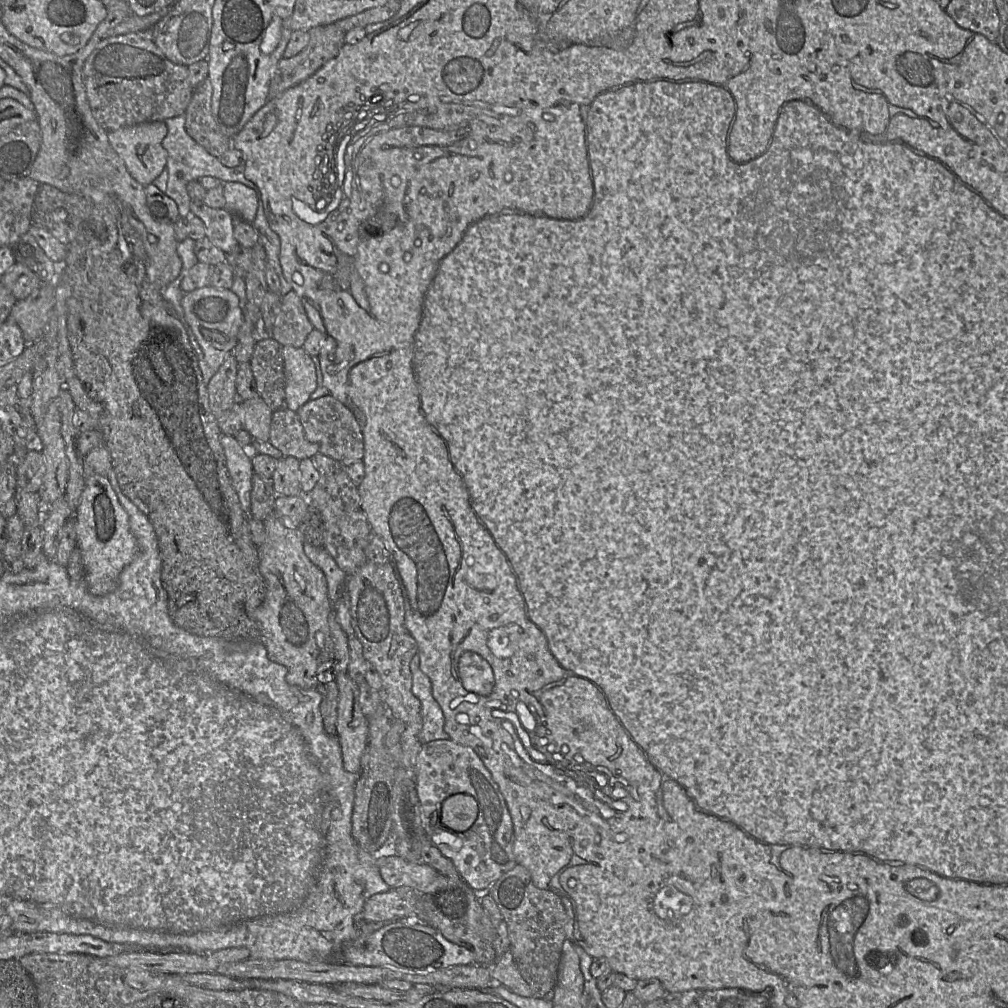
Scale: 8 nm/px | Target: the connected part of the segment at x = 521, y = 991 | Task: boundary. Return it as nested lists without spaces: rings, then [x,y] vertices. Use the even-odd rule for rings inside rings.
[[[510,950],[505,952],[496,964],[492,965],[490,971],[496,985],[503,985],[523,997],[533,996],[531,988],[521,976]]]

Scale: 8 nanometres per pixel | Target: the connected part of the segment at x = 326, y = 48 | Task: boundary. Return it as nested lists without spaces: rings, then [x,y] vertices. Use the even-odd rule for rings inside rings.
[[[334,23],[316,26],[309,31],[307,46],[291,58],[281,58],[271,79],[268,100],[300,84],[330,59],[345,44],[345,33]]]

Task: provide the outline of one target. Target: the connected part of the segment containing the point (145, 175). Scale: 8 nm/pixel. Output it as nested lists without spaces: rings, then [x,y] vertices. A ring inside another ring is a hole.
[[[164,121],[144,122],[108,132],[112,148],[123,159],[129,174],[141,185],[151,184],[166,168],[167,151],[162,141],[168,133]]]

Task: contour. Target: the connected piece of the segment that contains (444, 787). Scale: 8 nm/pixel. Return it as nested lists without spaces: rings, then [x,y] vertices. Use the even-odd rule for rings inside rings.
[[[435,740],[423,744],[417,758],[416,791],[420,802],[421,820],[441,824],[442,803],[455,794],[470,794],[478,804],[478,817],[464,833],[439,827],[430,841],[450,859],[461,879],[479,894],[487,892],[504,873],[516,864],[514,827],[511,814],[498,784],[477,753],[453,740]]]

